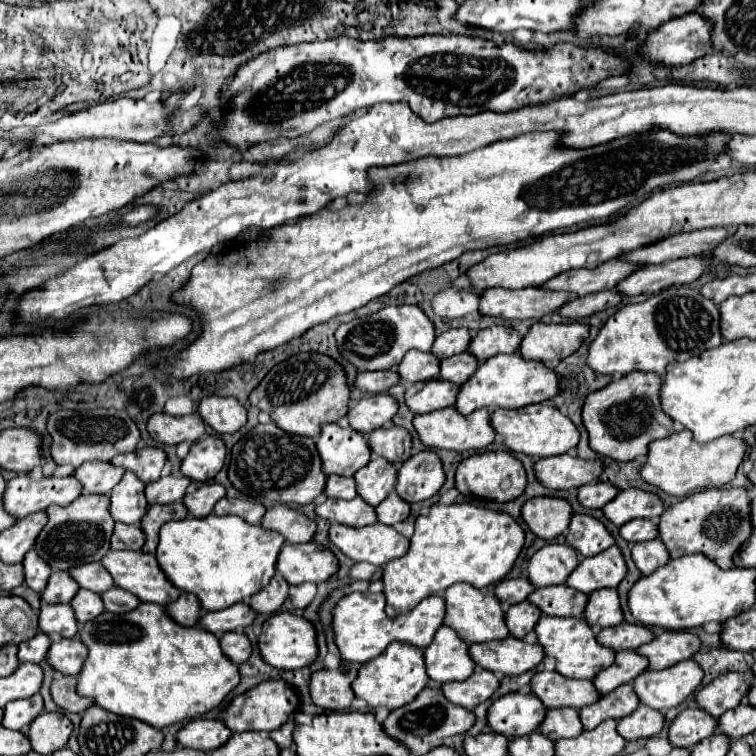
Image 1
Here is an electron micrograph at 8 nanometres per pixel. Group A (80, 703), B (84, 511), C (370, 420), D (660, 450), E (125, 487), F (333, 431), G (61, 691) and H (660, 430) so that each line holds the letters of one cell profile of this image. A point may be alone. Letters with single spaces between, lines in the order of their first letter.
A G
B
C
D
E
F
H

